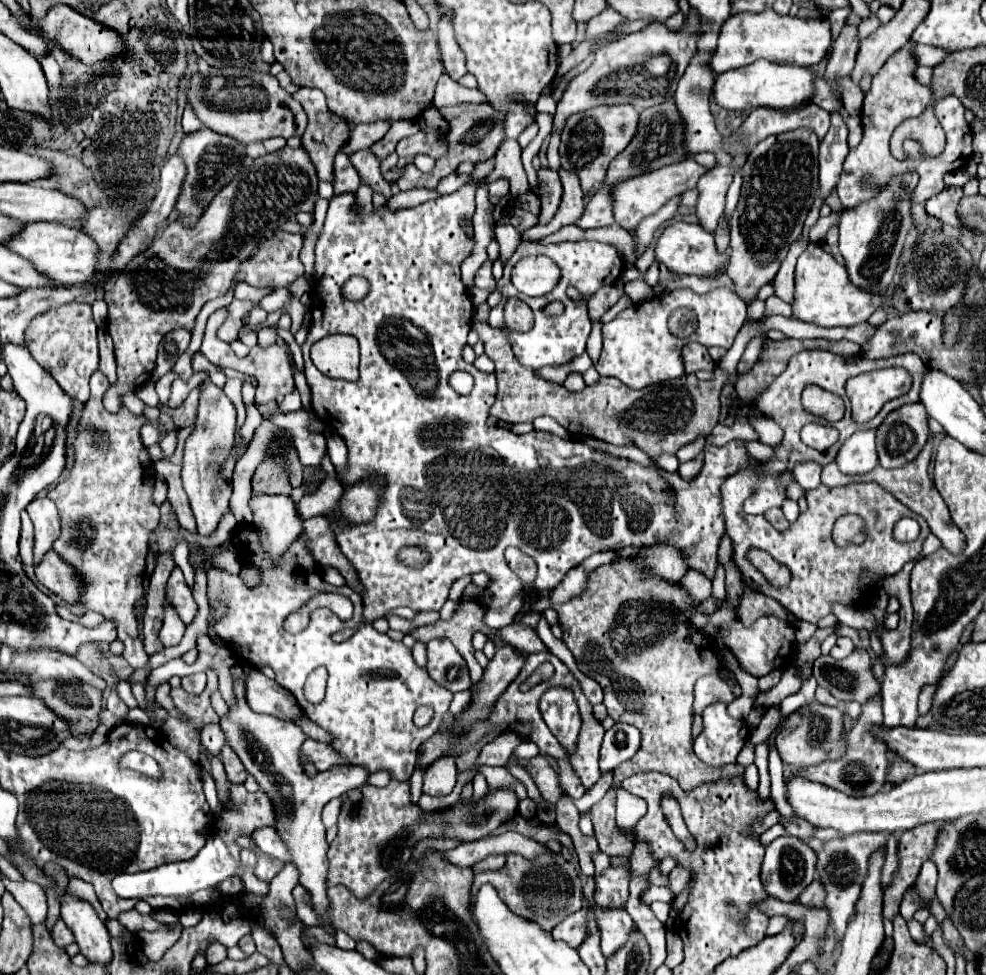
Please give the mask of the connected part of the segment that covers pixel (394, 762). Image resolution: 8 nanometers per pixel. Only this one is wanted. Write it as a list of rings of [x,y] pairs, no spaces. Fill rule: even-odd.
[[[300,534],[288,546],[278,562],[274,562],[270,554],[258,546],[254,550],[246,548],[246,552],[246,562],[252,564],[260,574],[258,586],[250,588],[244,584],[240,574],[230,574],[216,566],[208,570],[208,602],[214,608],[226,608],[226,614],[212,622],[214,632],[230,644],[238,662],[242,660],[242,664],[252,668],[270,666],[276,674],[276,682],[294,694],[302,712],[312,722],[330,732],[330,746],[336,754],[340,754],[350,764],[362,764],[370,768],[370,772],[386,768],[396,780],[408,780],[412,776],[412,754],[438,730],[438,722],[442,720],[446,706],[450,706],[452,694],[430,680],[426,670],[416,666],[410,648],[406,648],[402,642],[390,640],[386,634],[380,634],[370,622],[364,622],[362,598],[354,594],[354,590],[348,586],[330,586],[322,578],[320,570],[306,572],[306,568],[316,568],[316,560],[308,550],[304,534]],[[292,564],[304,564],[306,568],[296,568]],[[330,590],[348,594],[348,598],[354,602],[356,612],[350,620],[342,622],[330,610],[314,610],[310,614],[310,626],[304,632],[284,632],[282,624],[290,612],[298,610],[316,592]],[[340,626],[352,628],[354,636],[338,644],[332,642],[332,633],[326,634],[326,630],[340,630]],[[316,666],[326,666],[328,688],[326,698],[320,704],[310,704],[304,698],[302,688],[308,674]],[[418,706],[434,708],[434,718],[424,728],[418,728],[412,722]]]

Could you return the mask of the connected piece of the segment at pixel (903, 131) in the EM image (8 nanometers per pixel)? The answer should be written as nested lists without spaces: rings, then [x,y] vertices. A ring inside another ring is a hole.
[[[928,110],[926,114],[922,114],[918,118],[910,118],[910,122],[902,122],[894,130],[890,148],[898,160],[906,158],[904,150],[902,150],[902,142],[906,138],[918,140],[922,144],[922,148],[926,150],[926,154],[930,154],[930,156],[936,156],[938,152],[942,152],[942,146],[946,142],[945,132],[935,114],[932,114],[932,110]]]

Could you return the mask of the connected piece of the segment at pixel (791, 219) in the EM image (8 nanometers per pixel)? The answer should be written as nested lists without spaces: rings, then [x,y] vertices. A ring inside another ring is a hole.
[[[800,128],[758,142],[742,166],[742,196],[730,220],[730,262],[726,274],[736,284],[736,294],[752,302],[758,288],[768,284],[792,242],[802,234],[804,220],[818,194],[818,138]]]

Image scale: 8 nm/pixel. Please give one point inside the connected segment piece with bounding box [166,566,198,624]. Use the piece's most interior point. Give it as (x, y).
(179, 595)

